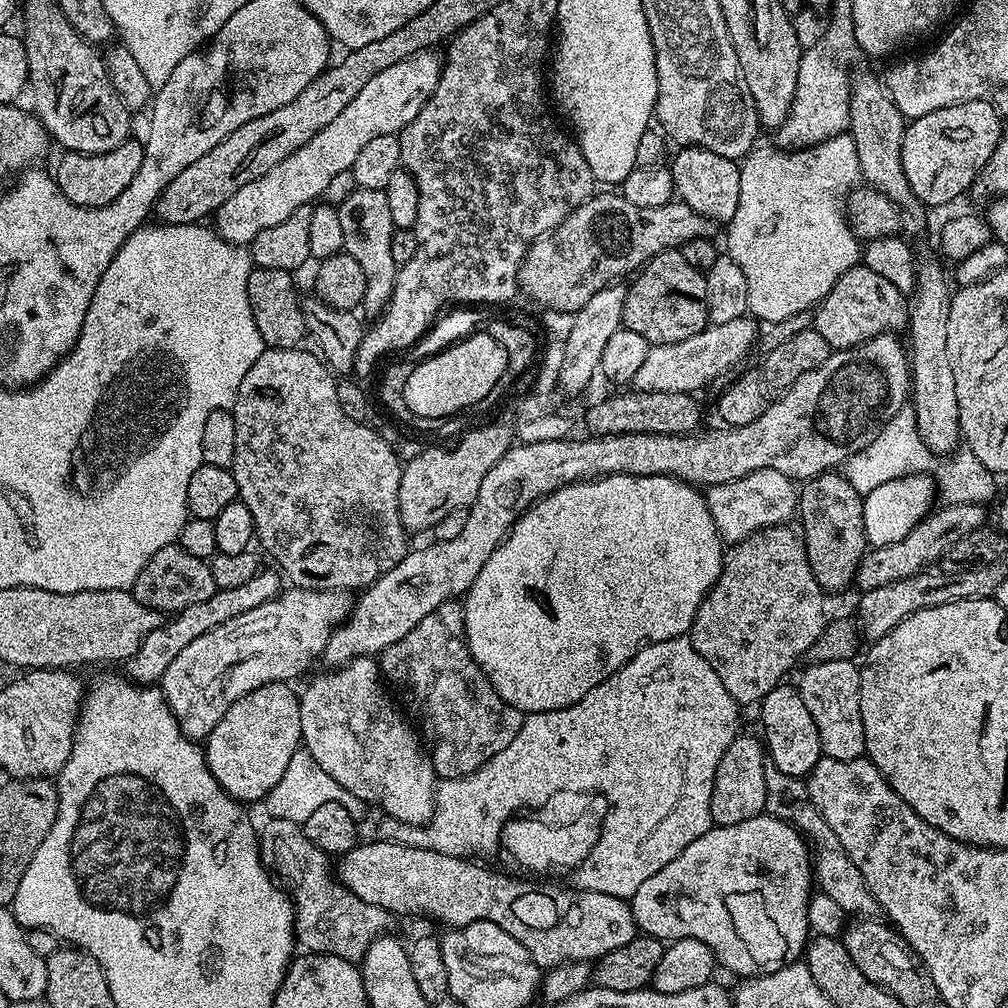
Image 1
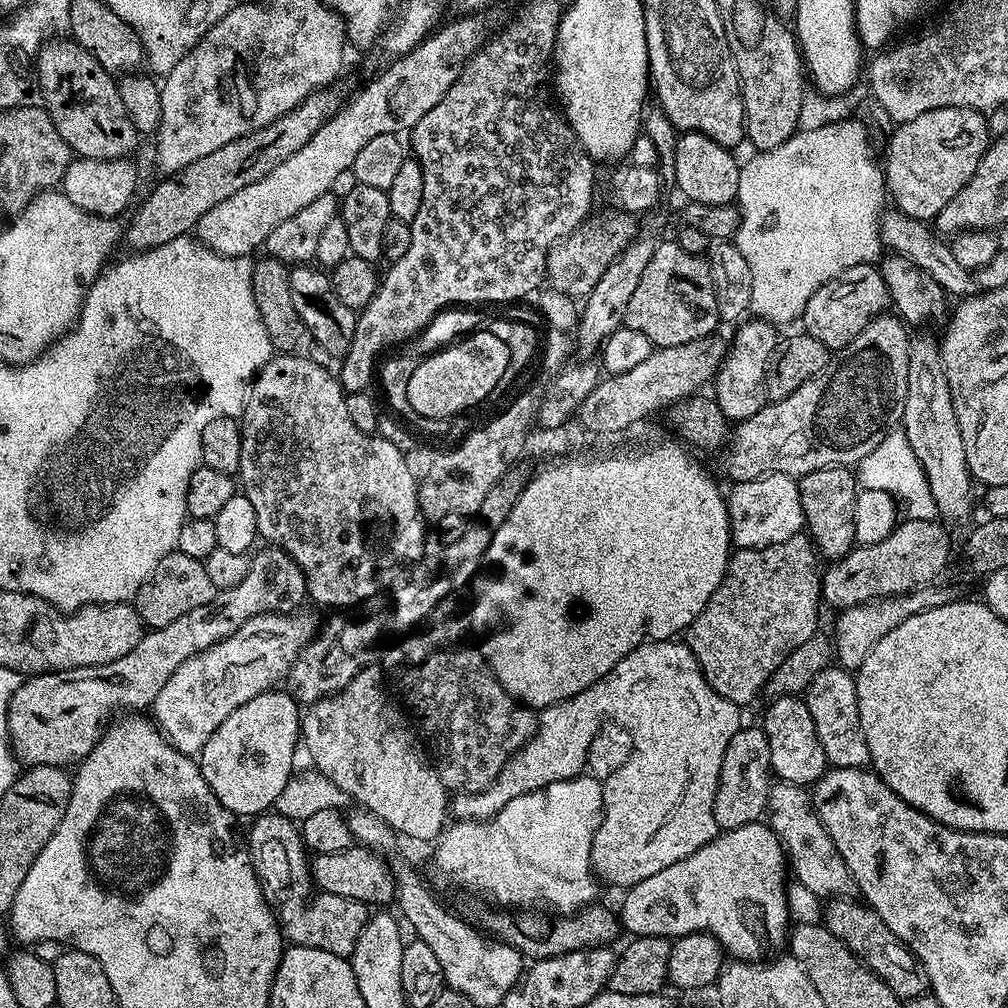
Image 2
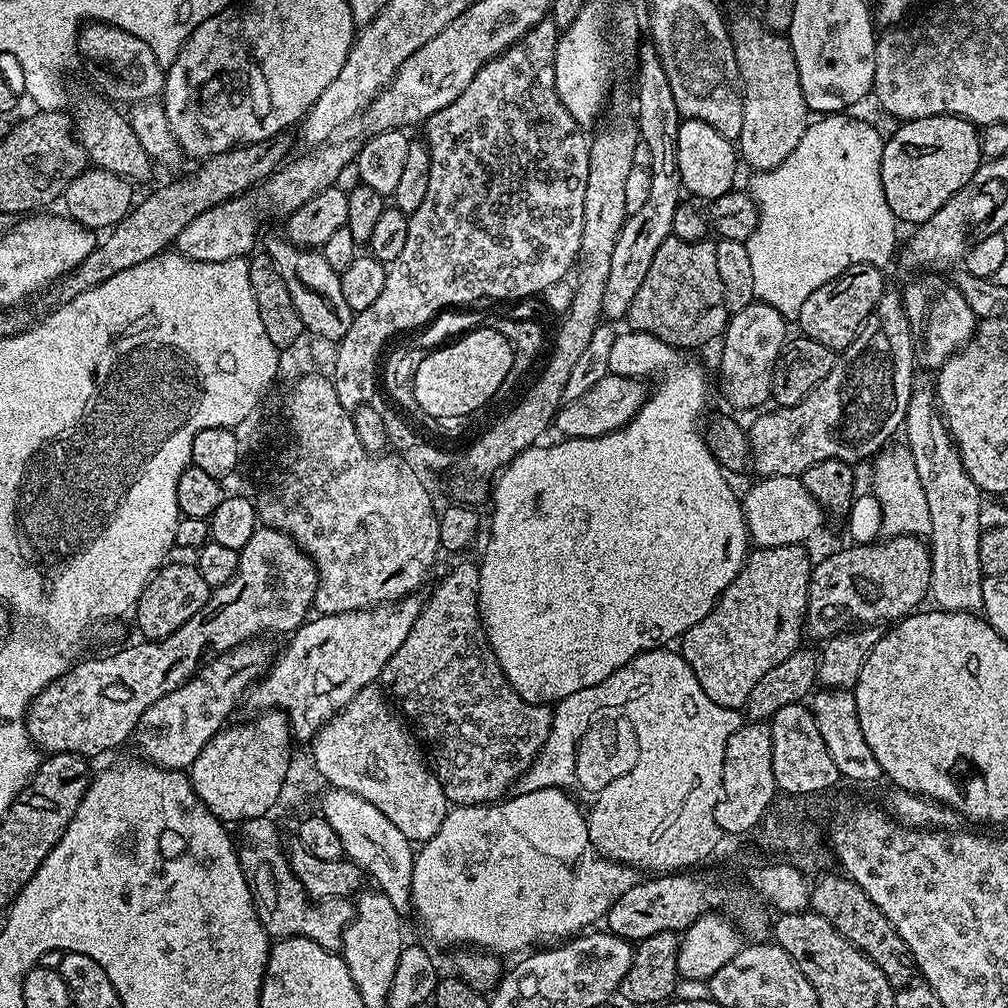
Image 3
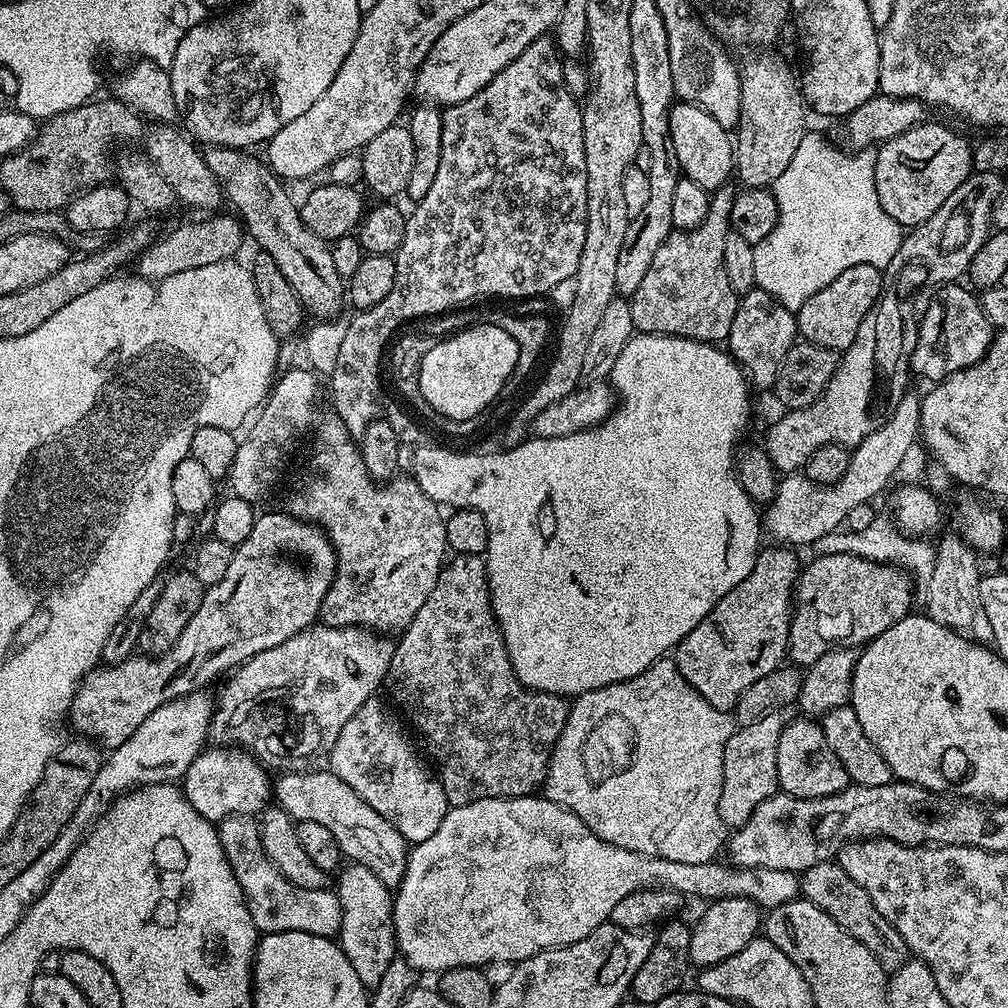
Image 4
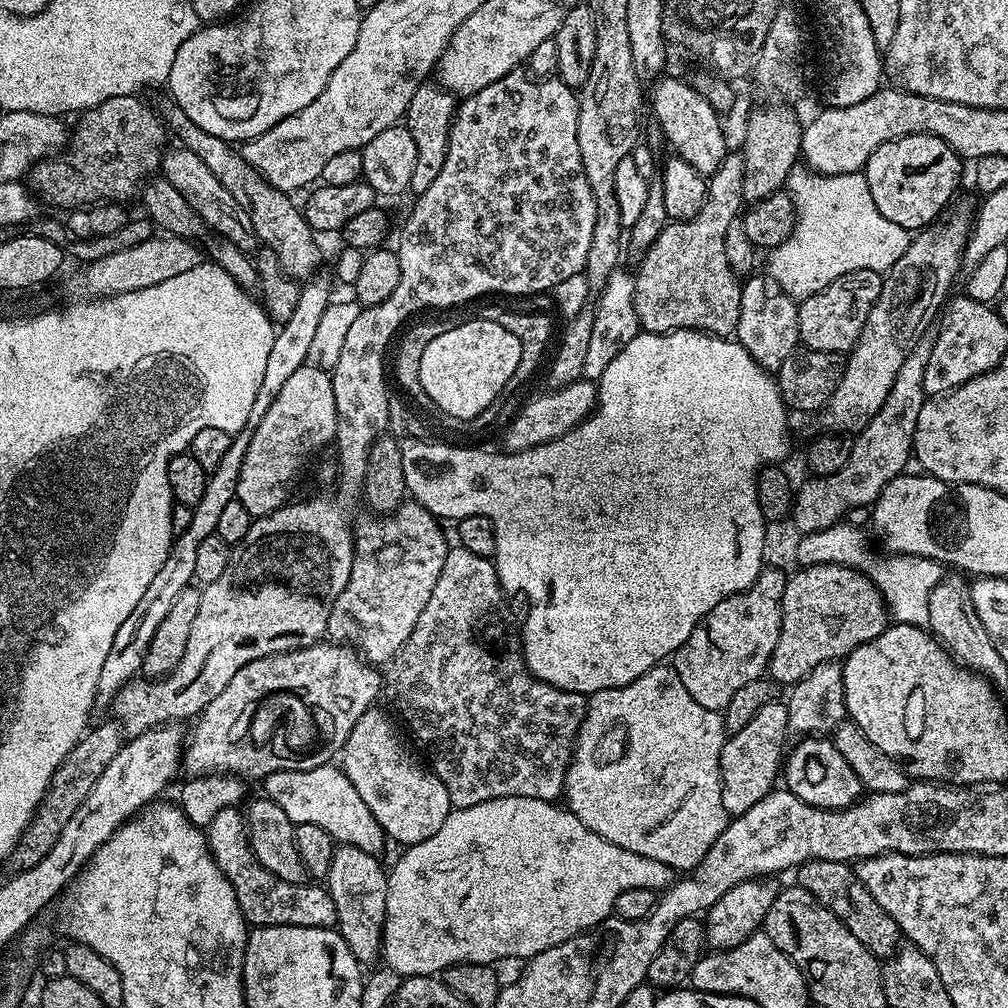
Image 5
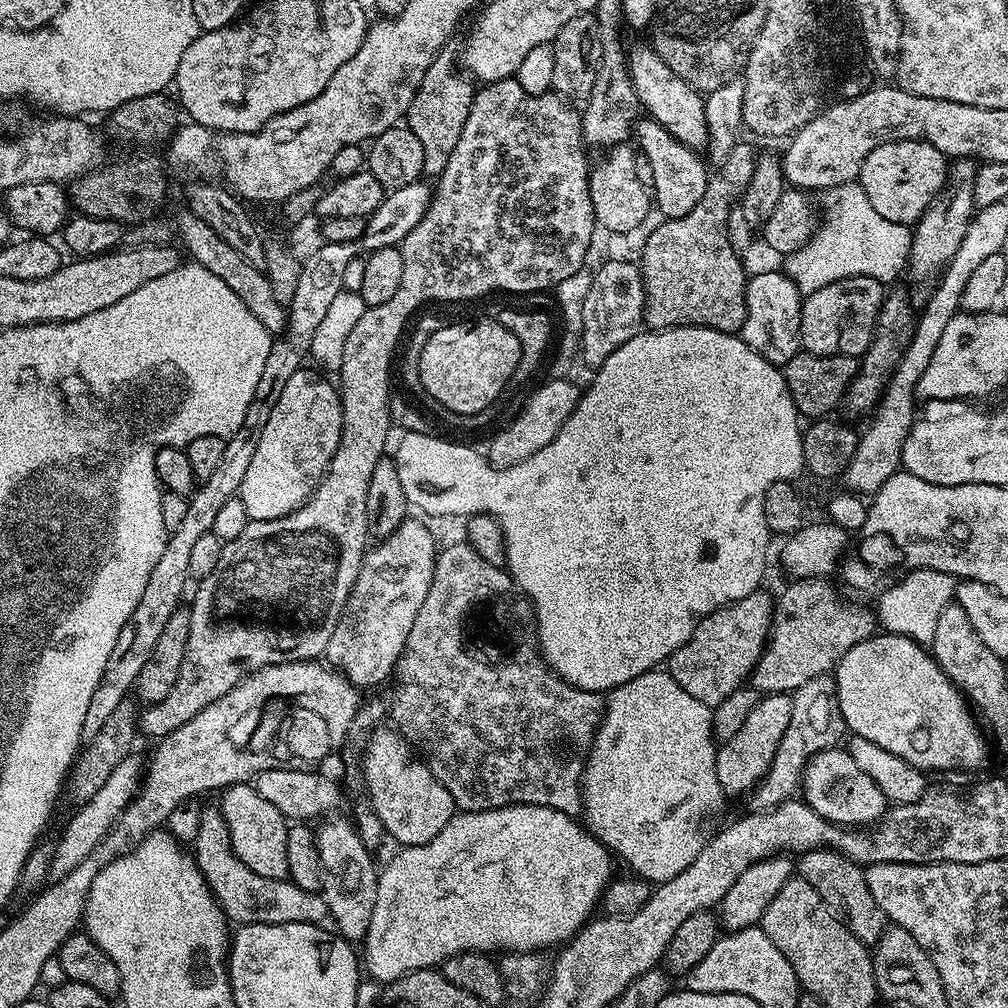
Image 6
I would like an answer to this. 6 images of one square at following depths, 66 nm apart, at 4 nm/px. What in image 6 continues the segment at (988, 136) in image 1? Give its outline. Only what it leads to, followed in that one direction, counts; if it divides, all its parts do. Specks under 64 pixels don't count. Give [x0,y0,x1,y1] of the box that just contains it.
[858,140,949,225]

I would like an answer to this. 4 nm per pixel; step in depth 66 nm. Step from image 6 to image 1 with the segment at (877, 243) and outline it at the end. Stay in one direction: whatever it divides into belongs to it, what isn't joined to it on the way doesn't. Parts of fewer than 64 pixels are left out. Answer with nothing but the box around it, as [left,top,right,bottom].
[725,133,862,323]

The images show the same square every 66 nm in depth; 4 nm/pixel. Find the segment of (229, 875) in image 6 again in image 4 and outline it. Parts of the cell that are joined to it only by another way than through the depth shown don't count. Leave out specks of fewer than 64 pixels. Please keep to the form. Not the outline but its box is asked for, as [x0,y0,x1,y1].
[218,815,340,938]

